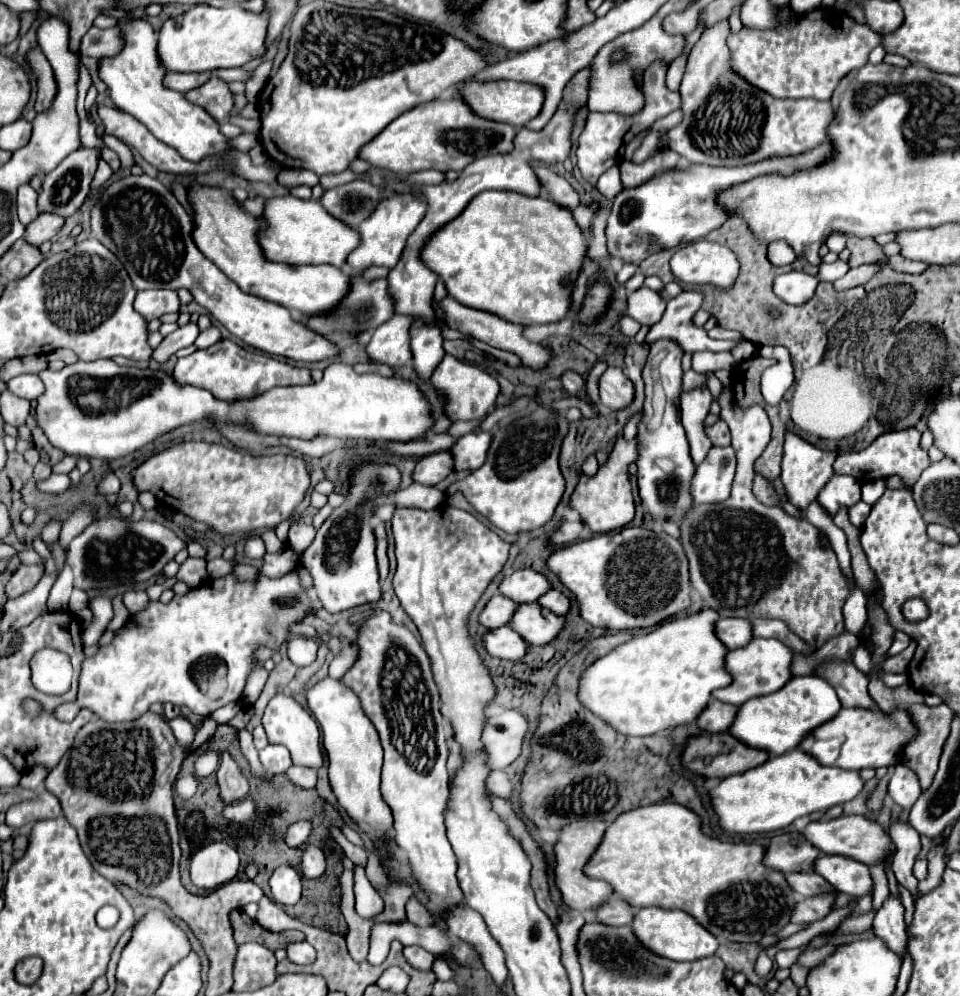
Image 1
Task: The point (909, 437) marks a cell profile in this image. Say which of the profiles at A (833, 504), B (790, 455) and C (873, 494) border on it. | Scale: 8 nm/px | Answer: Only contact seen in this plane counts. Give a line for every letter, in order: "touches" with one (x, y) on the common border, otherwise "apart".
A: touches (850, 476)
B: touches (833, 464)
C: touches (872, 480)

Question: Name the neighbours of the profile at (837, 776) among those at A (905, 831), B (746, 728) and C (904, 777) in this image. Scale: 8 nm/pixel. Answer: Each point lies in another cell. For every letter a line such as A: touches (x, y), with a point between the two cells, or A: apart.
A: apart
B: touches (783, 753)
C: apart

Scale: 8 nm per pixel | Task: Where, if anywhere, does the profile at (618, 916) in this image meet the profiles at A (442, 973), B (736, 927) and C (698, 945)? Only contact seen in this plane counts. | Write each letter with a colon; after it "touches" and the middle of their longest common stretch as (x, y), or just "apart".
A: apart
B: touches (624, 901)
C: touches (632, 917)

